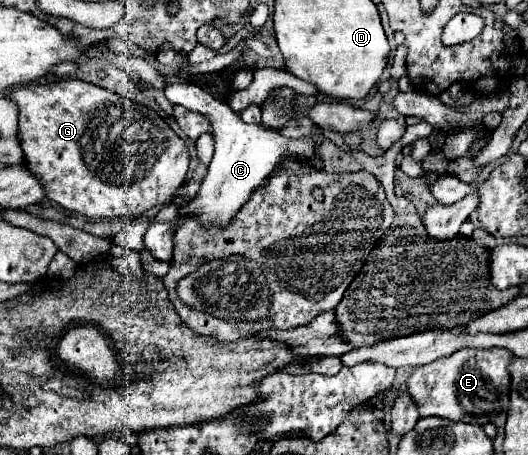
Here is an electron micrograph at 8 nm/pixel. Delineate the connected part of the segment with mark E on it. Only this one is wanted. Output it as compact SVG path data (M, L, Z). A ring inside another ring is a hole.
M462 348L448 358L420 366L408 378L408 394L418 406L420 416L440 416L470 424L494 422L504 426L510 400L508 364L512 354L506 348Z

